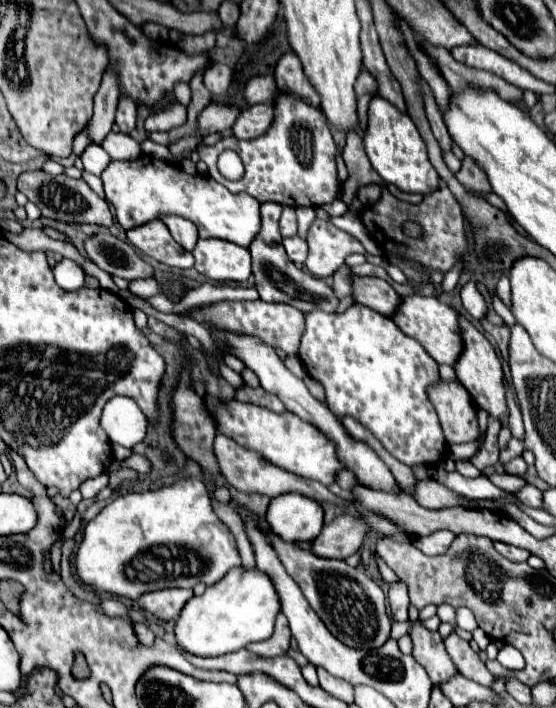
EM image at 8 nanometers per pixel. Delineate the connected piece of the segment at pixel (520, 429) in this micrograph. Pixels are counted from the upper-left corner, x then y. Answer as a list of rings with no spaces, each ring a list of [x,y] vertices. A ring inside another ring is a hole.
[[[506,382],[506,401],[510,412],[509,425],[511,434],[514,437],[524,437],[525,429],[523,418],[521,416],[522,414],[513,393],[511,384],[508,384],[508,382]]]

